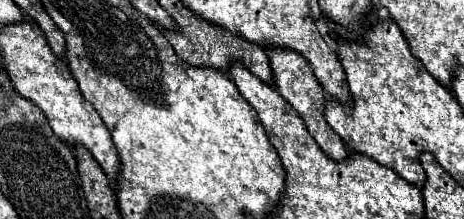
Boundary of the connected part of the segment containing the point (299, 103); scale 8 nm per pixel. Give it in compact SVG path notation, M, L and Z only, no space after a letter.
M271 48L271 52L267 50L269 54L269 62L271 62L271 70L273 70L273 76L275 76L275 84L279 86L279 94L299 112L299 116L303 118L309 134L315 138L315 142L319 144L319 148L335 162L343 162L349 152L343 144L343 140L329 128L323 112L325 112L325 92L321 88L321 84L317 82L309 62L297 54L297 52L291 52L291 50L277 50L277 48Z

